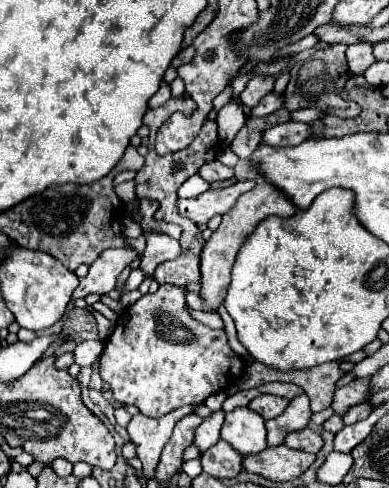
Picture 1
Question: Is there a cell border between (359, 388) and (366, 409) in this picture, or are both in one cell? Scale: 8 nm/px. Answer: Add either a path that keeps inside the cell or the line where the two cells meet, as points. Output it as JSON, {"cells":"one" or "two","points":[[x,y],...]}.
{"cells":"two","points":[[342,417],[349,409],[353,408],[354,406],[363,403],[369,403]]}

